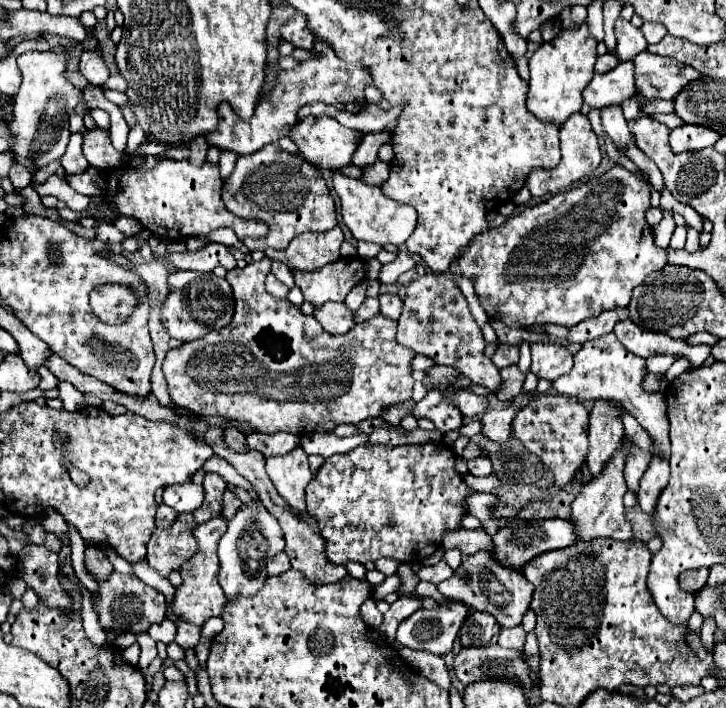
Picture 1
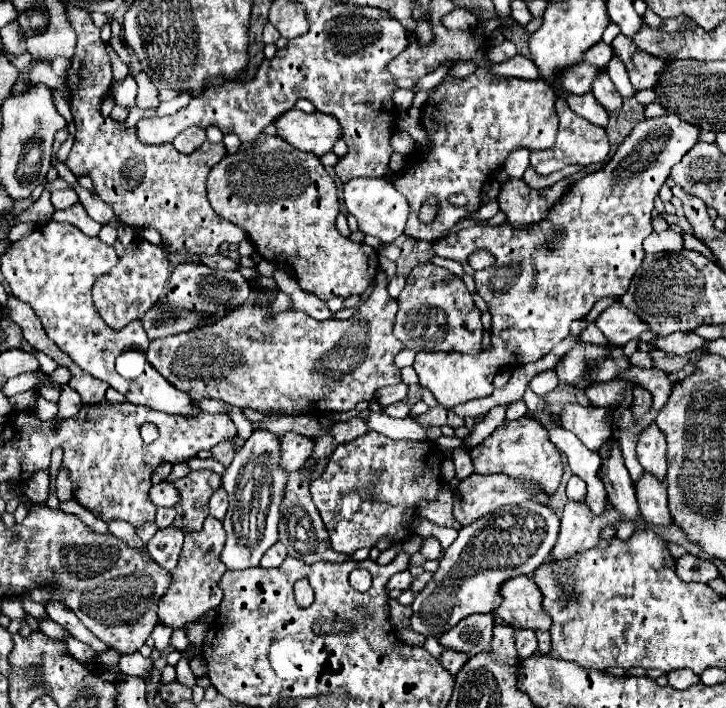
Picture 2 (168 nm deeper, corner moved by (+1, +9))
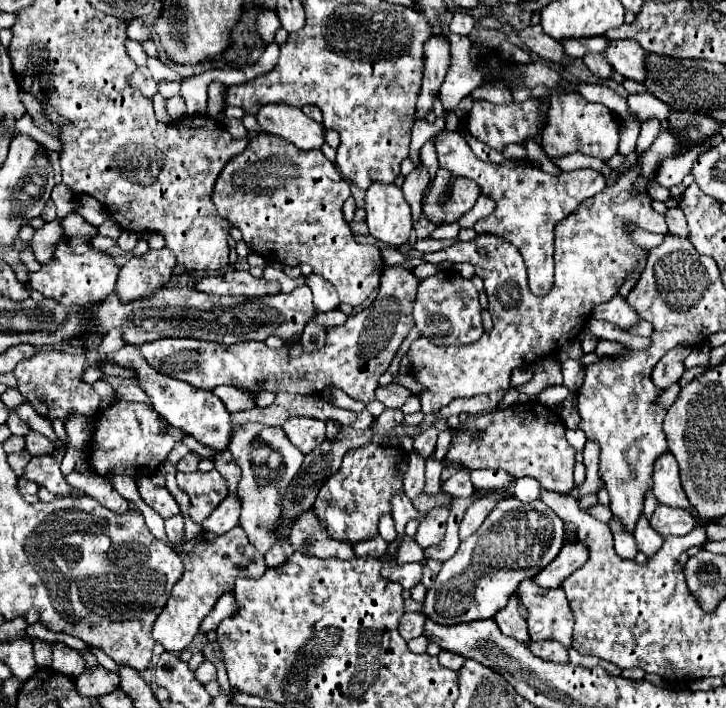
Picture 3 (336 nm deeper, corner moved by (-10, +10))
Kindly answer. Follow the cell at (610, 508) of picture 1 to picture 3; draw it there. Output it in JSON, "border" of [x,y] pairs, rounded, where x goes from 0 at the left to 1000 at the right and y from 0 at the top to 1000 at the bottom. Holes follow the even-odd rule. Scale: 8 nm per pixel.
{"border":[[[784,758],[775,775],[770,778],[770,787],[764,787],[764,792],[759,792],[759,798],[753,798],[753,804],[748,804],[742,815],[737,815],[737,823],[742,823],[751,832],[770,829],[770,823],[781,818],[781,812],[803,801],[809,790],[811,790],[809,770],[803,770],[795,758]]]}

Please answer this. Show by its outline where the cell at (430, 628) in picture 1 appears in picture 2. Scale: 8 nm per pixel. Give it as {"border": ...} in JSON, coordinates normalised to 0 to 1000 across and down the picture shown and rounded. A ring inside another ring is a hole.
{"border":[[[725,706],[725,709],[708,712],[708,715],[691,715],[689,720],[680,720],[678,726],[669,726],[667,732],[658,732],[656,737],[634,746],[631,760],[603,788],[603,805],[595,811],[595,819],[570,845],[567,890],[576,895],[584,895],[584,898],[603,901],[606,895],[617,893],[636,873],[642,873],[647,867],[680,864],[683,856],[689,856],[689,850],[691,850],[691,845],[686,839],[689,828],[697,819],[733,811],[758,785],[758,777],[769,763],[769,751],[771,751],[771,734],[763,726],[763,720],[749,712],[741,712],[736,706]]]}

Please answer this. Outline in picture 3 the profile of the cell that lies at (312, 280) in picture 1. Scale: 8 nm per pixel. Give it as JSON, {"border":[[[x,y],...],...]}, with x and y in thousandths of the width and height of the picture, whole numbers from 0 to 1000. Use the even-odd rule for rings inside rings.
{"border":[[[357,188],[354,194],[357,199],[348,196],[348,210],[343,202],[340,210],[329,222],[321,222],[307,236],[307,244],[302,244],[293,270],[299,301],[335,329],[335,340],[351,357],[376,363],[382,369],[393,357],[390,371],[426,371],[431,377],[431,386],[439,386],[461,403],[470,428],[481,428],[486,434],[497,431],[522,405],[530,369],[517,346],[492,343],[486,326],[472,309],[472,287],[483,275],[481,258],[470,250],[464,236],[445,219],[442,210],[415,213],[406,210],[406,205],[398,199],[371,188]]]}

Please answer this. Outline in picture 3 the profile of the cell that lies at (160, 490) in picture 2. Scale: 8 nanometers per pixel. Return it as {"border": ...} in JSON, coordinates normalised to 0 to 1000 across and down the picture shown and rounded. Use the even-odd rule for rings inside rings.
{"border":[[[197,674],[197,679],[191,679],[189,688],[191,688],[194,705],[197,705],[202,713],[208,713],[225,733],[238,730],[238,727],[247,725],[244,708],[238,705],[238,699],[236,699],[227,688],[211,685],[211,679],[202,677],[202,674]]]}

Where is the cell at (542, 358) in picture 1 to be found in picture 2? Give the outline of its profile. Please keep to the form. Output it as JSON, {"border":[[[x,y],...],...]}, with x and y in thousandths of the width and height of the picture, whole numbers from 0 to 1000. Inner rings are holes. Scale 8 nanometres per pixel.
{"border":[[[915,161],[909,167],[882,169],[876,181],[862,192],[862,198],[851,206],[848,218],[837,226],[837,232],[815,246],[807,246],[796,254],[788,268],[771,282],[766,294],[758,297],[755,308],[730,322],[700,319],[697,314],[689,319],[661,319],[653,316],[647,322],[631,325],[601,342],[598,359],[628,367],[636,373],[639,384],[647,387],[656,398],[656,412],[667,421],[672,441],[678,444],[675,460],[675,492],[661,494],[661,500],[628,500],[628,497],[576,497],[570,508],[570,523],[579,534],[579,542],[587,545],[601,568],[612,576],[625,576],[628,571],[639,571],[653,562],[664,562],[678,556],[678,534],[691,520],[711,520],[727,511],[738,511],[749,506],[769,483],[774,483],[785,469],[785,455],[802,452],[815,432],[832,418],[854,421],[884,373],[887,353],[884,342],[898,331],[898,294],[901,280],[906,277],[909,263],[920,254],[928,232],[939,226],[939,220],[961,201],[961,181],[939,172],[931,161]],[[656,353],[672,353],[680,359],[683,370],[656,384],[645,373],[645,362]]]}

